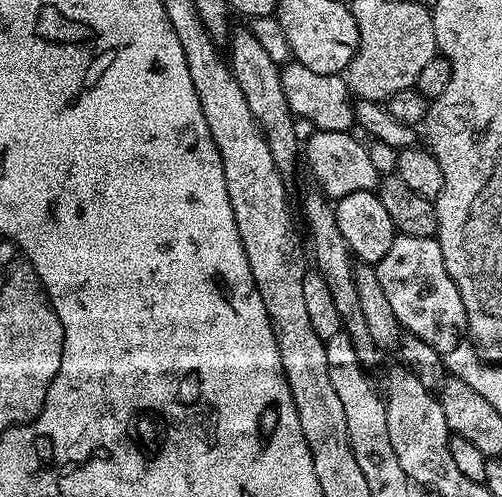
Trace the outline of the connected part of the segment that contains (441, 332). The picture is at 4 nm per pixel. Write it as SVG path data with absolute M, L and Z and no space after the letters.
M396 235L385 258L374 265L374 270L403 332L421 338L425 346L433 346L433 350L440 354L464 343L468 335L465 302L461 302L457 282L453 282L453 278L449 278L449 270L445 270L445 258L441 258L441 246L435 236Z

